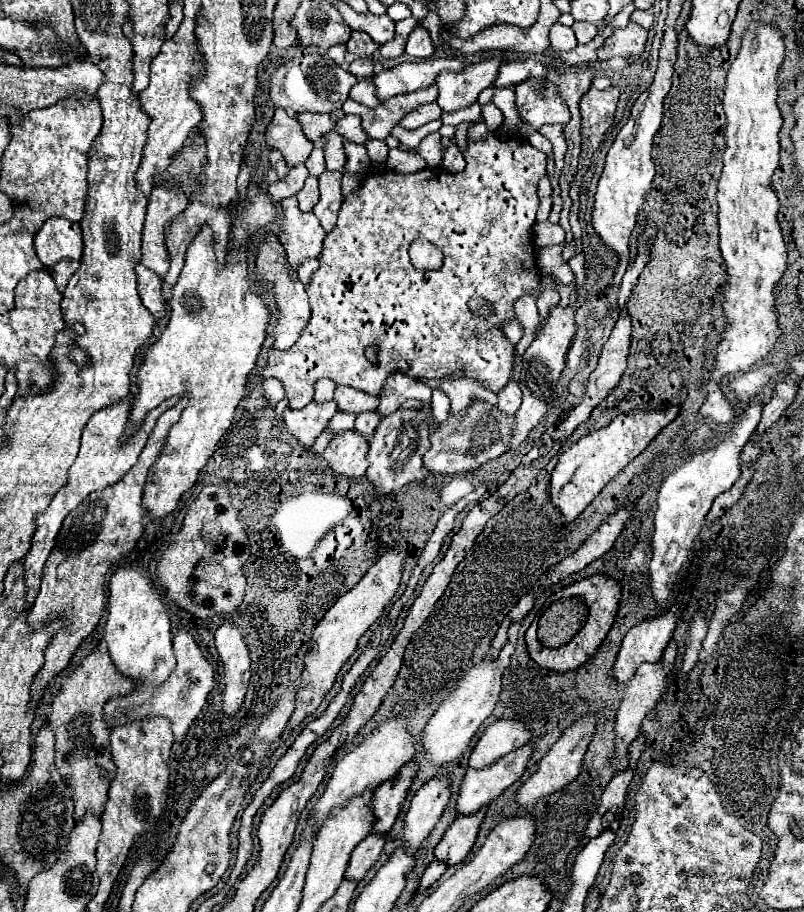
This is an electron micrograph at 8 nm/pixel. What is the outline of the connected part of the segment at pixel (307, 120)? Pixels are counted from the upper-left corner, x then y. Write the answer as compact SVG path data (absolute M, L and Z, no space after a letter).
M343 110L331 112L331 114L313 114L313 112L305 112L305 114L297 114L297 120L303 128L303 134L313 142L317 138L321 138L325 132L335 128L337 118L343 118Z

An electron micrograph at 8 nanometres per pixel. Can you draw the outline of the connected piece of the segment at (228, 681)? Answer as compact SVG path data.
M225 622L215 632L215 646L223 662L225 672L225 692L223 692L223 712L227 718L233 718L243 704L247 694L251 670L249 670L249 652L243 642L239 628L231 622Z

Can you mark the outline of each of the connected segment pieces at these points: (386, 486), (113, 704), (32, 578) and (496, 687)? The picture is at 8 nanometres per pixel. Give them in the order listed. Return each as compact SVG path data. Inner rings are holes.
M423 406L421 410L397 410L379 422L377 432L369 440L369 468L365 474L367 482L375 488L375 492L391 494L407 484L427 478L429 472L421 468L421 460L423 454L429 450L429 426L425 424L425 418L429 416L433 416L431 408Z
M179 630L173 638L173 650L177 658L177 666L169 680L161 688L145 688L137 686L129 696L121 696L115 700L109 700L103 708L103 716L107 722L107 728L113 730L117 726L129 724L133 720L143 720L151 716L163 716L171 722L171 730L175 736L175 742L183 742L189 726L195 722L199 716L201 708L207 702L207 696L213 688L213 666L203 658L199 646L195 644L193 636L185 630Z
M121 400L113 408L103 408L101 412L95 412L91 416L91 420L87 422L87 426L83 430L83 436L81 436L79 456L77 456L75 464L69 468L67 484L51 498L49 506L43 512L39 512L37 518L35 518L35 526L37 528L35 528L33 538L31 538L31 550L27 552L27 556L23 560L23 568L25 568L23 576L25 576L25 590L27 590L27 594L25 594L25 598L27 598L27 610L33 606L35 598L37 598L39 584L41 584L41 578L43 578L45 560L47 560L49 552L55 546L55 536L59 534L65 516L73 508L77 508L91 492L99 492L99 490L111 486L113 482L117 482L137 462L137 456L143 450L143 446L147 442L147 436L151 434L157 418L169 406L173 406L177 402L179 400L165 400L165 404L161 404L161 408L155 408L153 412L149 412L149 416L145 418L145 424L141 426L141 432L137 432L137 436L133 436L133 440L129 440L129 444L125 444L125 448L121 448L121 432L125 432L125 416L129 416L129 402L127 400Z
M513 624L507 632L509 640L507 644L499 650L497 658L485 656L477 666L473 666L471 670L467 670L457 688L443 700L443 704L437 708L437 712L431 716L431 720L427 722L423 734L421 734L421 746L425 748L427 758L431 760L431 764L435 766L443 766L449 762L455 762L465 748L469 746L471 738L475 736L475 732L479 730L479 726L491 716L495 704L499 702L499 692L501 692L501 678L505 668L509 666L511 654L515 652L517 646L517 636L519 636L519 628L521 624Z

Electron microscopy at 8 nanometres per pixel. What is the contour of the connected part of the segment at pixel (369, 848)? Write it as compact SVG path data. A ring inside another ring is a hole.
M371 832L367 838L363 838L357 844L357 848L351 852L351 862L347 866L345 878L355 882L361 880L367 874L367 870L379 860L385 840L387 840L387 834L379 834L379 832Z

